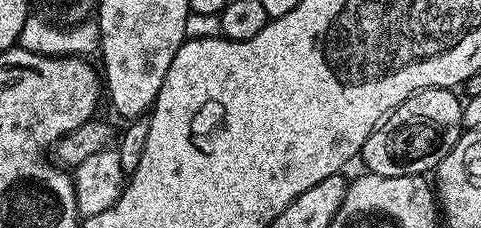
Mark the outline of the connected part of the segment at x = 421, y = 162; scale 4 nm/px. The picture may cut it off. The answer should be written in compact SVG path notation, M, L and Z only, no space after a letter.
M429 87L416 92L408 101L400 104L382 124L364 141L361 162L366 162L365 170L380 177L408 177L409 175L426 175L437 168L438 162L456 145L456 141L464 134L462 125L463 100L454 96L449 87Z

